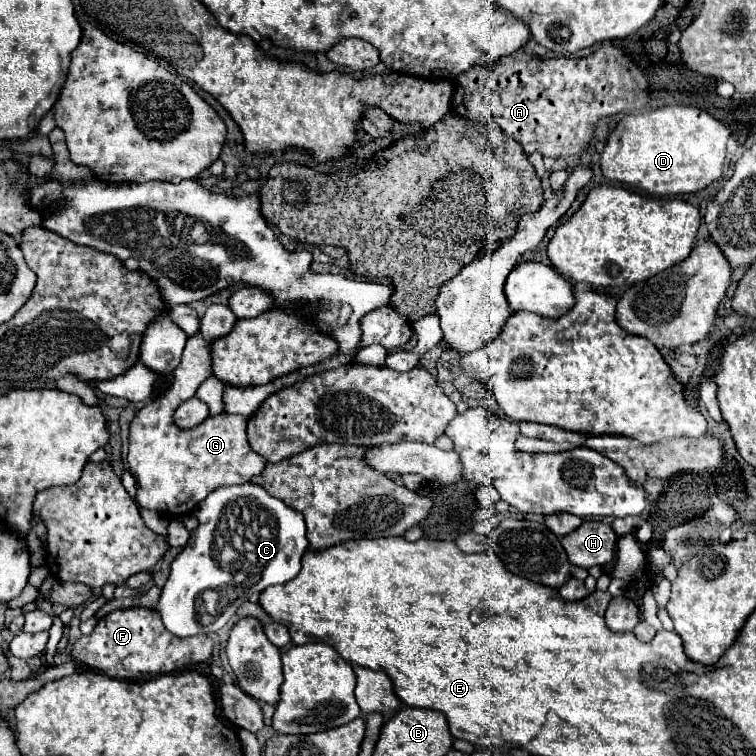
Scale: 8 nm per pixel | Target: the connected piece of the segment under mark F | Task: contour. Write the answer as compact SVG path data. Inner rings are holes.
M128 607L98 619L92 635L80 637L78 643L72 647L72 659L78 659L80 663L94 667L110 677L134 679L142 673L162 675L186 669L200 661L208 661L212 655L212 645L214 643L208 635L184 639L170 635L170 631L166 631L160 615L154 609Z

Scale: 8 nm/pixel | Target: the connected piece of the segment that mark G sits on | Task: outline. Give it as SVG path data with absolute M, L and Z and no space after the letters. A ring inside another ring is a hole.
M200 335L190 337L182 355L182 363L172 372L173 382L166 391L164 397L154 399L152 403L144 405L136 417L130 423L130 451L128 451L128 467L130 473L134 475L138 487L136 487L136 503L142 509L152 509L170 517L178 517L178 515L186 515L192 513L194 507L214 489L218 487L226 487L226 485L242 485L246 481L250 481L254 475L258 475L264 467L264 459L260 455L256 455L246 439L246 423L248 419L244 415L230 415L230 413L222 413L216 417L206 419L204 423L200 423L198 427L190 429L190 431L182 431L174 425L172 415L174 411L180 407L180 403L184 403L186 399L190 399L198 385L212 375L210 369L210 351L208 351L208 341L202 339Z

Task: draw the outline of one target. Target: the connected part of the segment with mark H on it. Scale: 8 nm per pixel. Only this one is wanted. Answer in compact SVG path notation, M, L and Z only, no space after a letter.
M584 521L576 531L562 537L562 547L568 553L570 563L590 569L612 561L618 535L604 521Z

